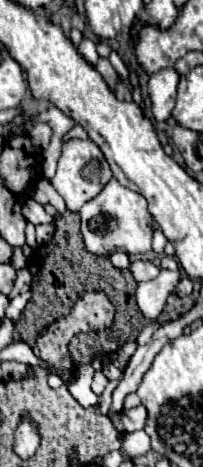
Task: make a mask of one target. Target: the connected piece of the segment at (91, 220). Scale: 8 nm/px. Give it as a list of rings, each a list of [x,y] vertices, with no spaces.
[[[115,177],[103,187],[103,191],[95,199],[91,199],[81,207],[79,215],[81,215],[81,235],[89,253],[109,257],[115,251],[125,251],[129,255],[151,251],[153,217],[147,211],[147,201],[139,193],[119,185]]]

